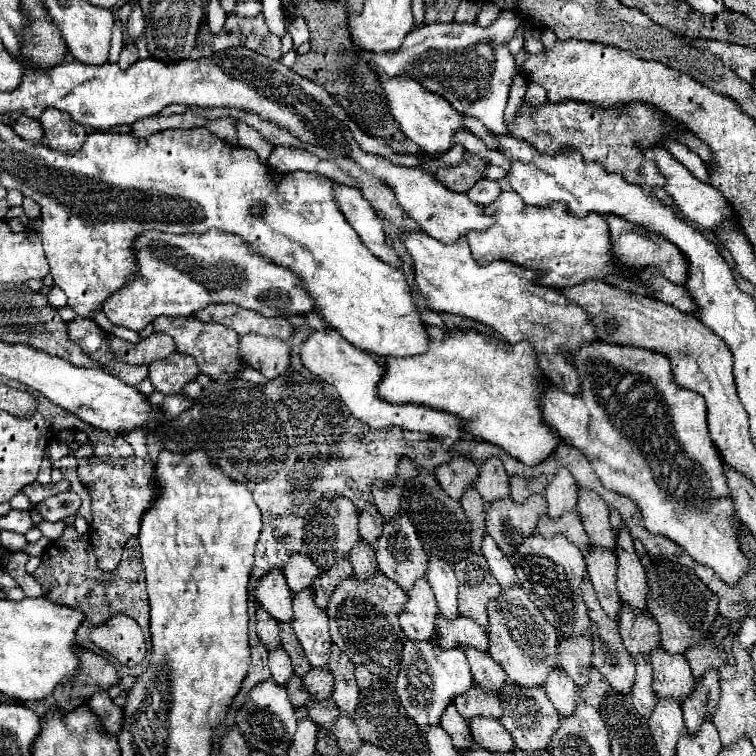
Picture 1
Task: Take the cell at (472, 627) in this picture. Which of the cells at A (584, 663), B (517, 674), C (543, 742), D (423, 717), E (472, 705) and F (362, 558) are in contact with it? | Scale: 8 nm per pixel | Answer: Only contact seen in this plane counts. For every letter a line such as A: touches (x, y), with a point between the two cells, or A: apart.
A: apart
B: touches (488, 643)
C: apart
D: touches (446, 648)
E: apart
F: apart

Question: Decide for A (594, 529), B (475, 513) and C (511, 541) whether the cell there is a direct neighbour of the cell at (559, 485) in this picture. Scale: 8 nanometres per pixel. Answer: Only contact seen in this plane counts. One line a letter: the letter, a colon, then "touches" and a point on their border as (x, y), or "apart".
A: touches (577, 499)
B: apart
C: touches (546, 503)

